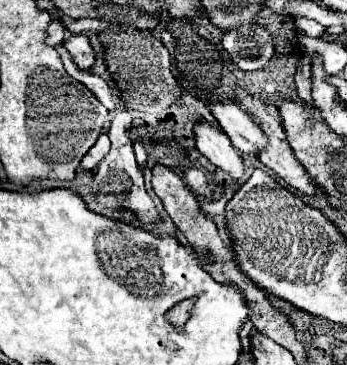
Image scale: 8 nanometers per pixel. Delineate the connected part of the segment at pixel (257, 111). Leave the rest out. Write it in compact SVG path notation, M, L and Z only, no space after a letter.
M237 88L237 100L239 104L249 112L251 118L261 122L261 128L265 128L265 134L269 134L269 146L259 154L259 160L265 168L273 172L273 176L285 180L291 188L295 188L305 198L315 198L315 186L301 166L301 162L295 158L293 148L289 146L285 132L281 124L267 112L265 104L261 100L249 96L243 88Z

